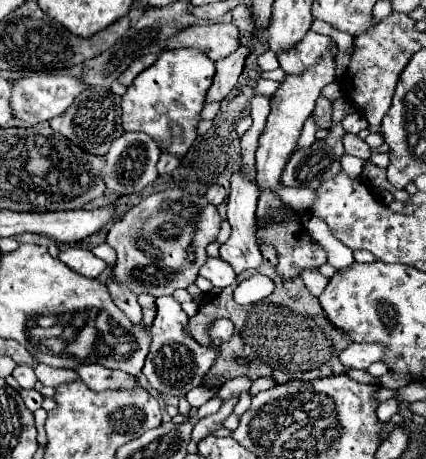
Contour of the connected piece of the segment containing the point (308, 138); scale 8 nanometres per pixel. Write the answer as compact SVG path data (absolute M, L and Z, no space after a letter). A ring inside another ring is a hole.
M310 116L304 124L300 139L298 139L298 143L296 144L296 149L294 149L294 151L297 151L298 149L302 149L304 147L310 147L310 145L312 145L316 140L315 134L317 129L318 128L315 124L313 116Z

